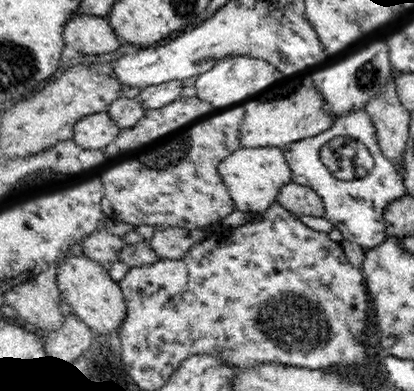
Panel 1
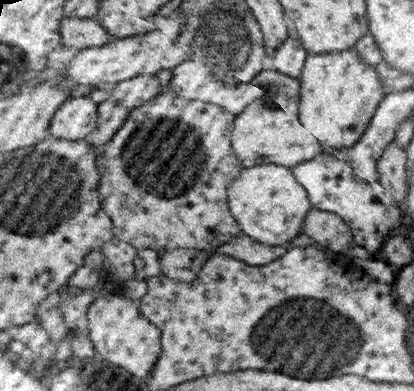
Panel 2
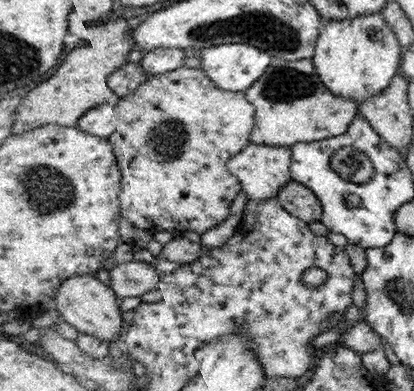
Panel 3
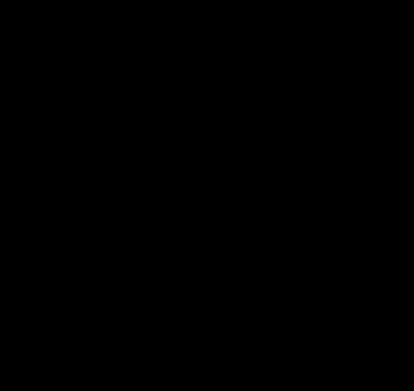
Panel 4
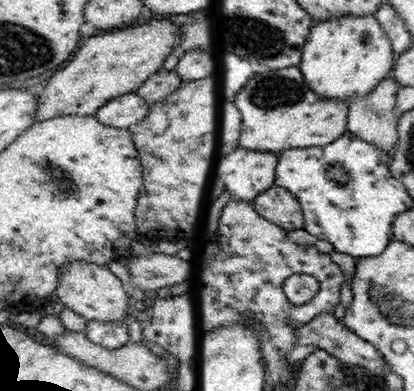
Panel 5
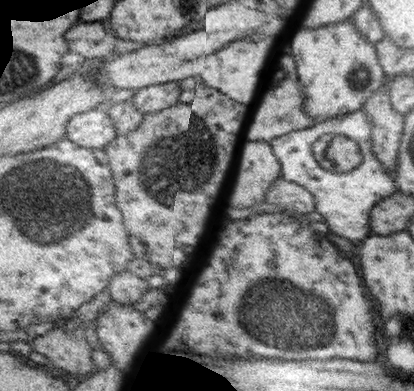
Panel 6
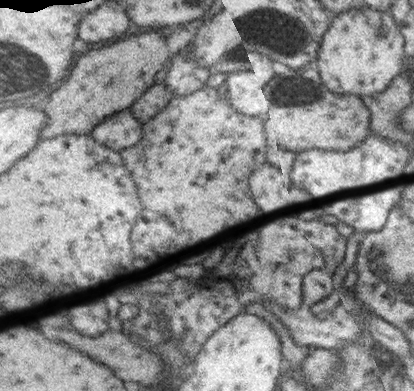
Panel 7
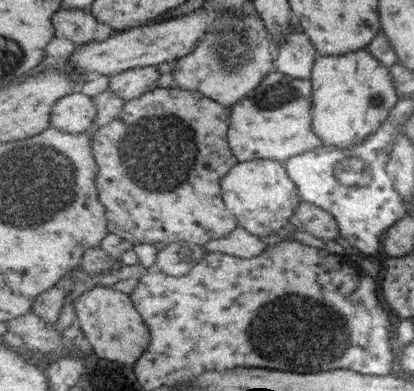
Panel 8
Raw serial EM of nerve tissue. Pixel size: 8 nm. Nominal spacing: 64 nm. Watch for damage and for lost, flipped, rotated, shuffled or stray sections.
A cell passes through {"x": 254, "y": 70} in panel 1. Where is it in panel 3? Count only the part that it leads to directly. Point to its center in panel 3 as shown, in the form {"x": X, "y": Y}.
{"x": 235, "y": 67}

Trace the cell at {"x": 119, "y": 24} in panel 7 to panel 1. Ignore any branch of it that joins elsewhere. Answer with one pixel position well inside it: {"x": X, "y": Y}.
{"x": 87, "y": 34}

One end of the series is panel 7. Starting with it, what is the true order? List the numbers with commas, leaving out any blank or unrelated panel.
7, 5, 3, 1, 6, 8, 2

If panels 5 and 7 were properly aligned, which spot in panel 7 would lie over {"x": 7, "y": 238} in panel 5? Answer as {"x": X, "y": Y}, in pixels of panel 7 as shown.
{"x": 8, "y": 267}

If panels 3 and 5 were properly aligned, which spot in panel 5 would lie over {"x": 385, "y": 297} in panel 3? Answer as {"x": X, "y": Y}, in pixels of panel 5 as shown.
{"x": 372, "y": 305}

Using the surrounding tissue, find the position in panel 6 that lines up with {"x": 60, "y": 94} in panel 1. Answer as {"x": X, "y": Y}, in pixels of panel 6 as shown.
{"x": 62, "y": 94}

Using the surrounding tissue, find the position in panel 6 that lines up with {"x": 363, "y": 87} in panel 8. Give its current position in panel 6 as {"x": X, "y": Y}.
{"x": 344, "y": 66}

